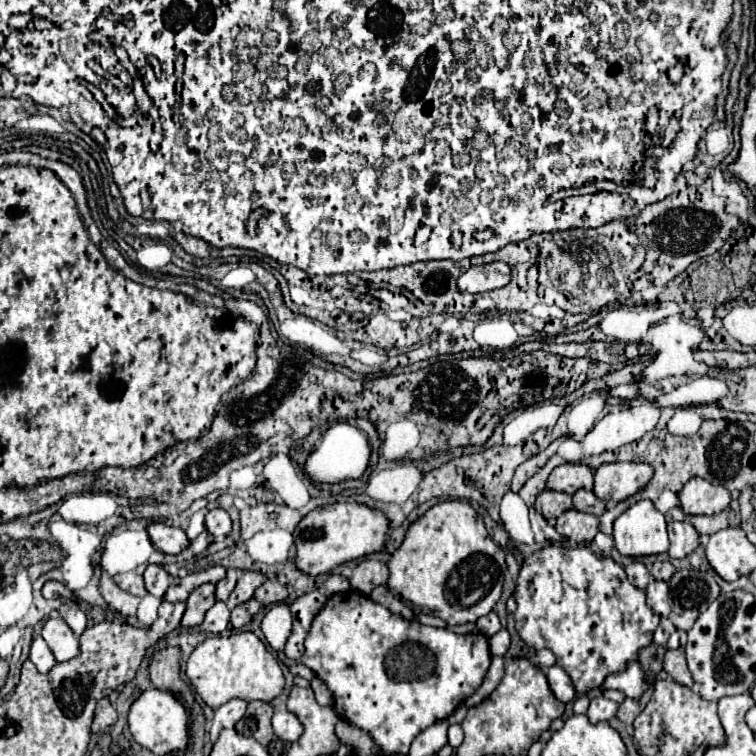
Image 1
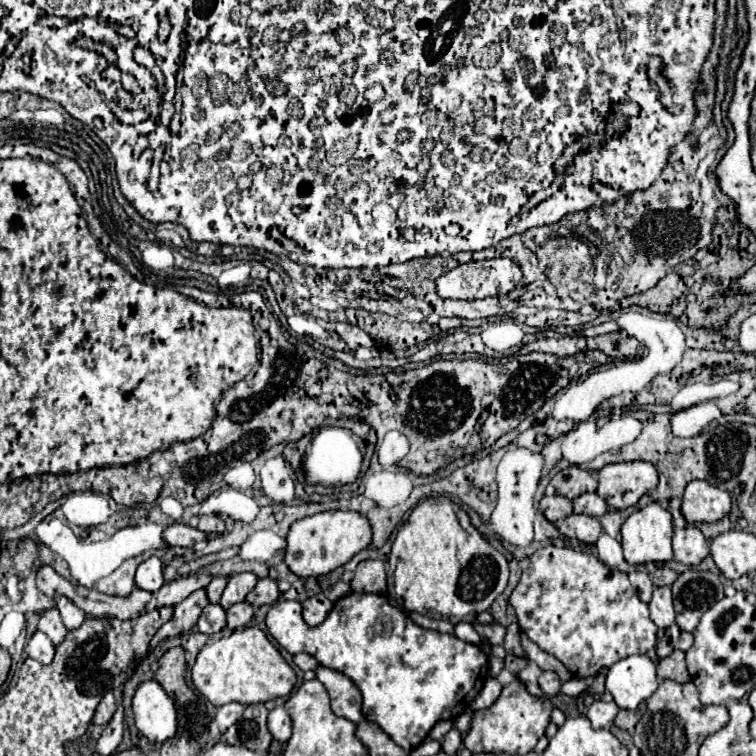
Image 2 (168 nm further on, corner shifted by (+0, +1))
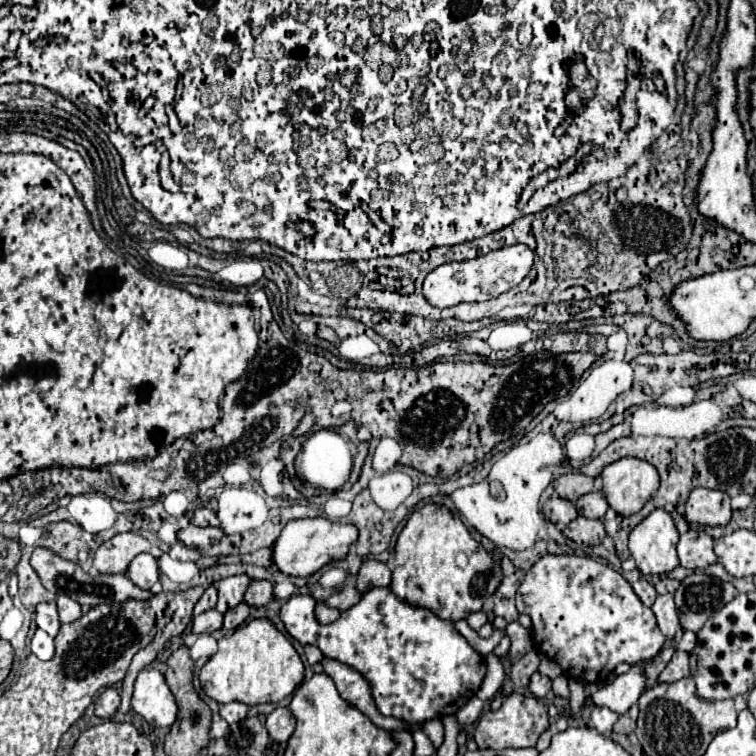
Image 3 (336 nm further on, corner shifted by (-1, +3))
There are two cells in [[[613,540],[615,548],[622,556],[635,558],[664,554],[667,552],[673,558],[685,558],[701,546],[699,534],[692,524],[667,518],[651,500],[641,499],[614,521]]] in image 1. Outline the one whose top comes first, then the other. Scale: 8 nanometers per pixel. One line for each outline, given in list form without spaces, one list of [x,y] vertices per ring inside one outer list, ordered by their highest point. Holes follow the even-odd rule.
[[[641,499],[614,521],[616,550],[629,560],[664,554],[670,547],[667,521],[651,500]]]
[[[669,519],[667,521],[667,533],[670,547],[667,554],[673,558],[685,558],[701,546],[699,534],[692,524],[683,521]]]

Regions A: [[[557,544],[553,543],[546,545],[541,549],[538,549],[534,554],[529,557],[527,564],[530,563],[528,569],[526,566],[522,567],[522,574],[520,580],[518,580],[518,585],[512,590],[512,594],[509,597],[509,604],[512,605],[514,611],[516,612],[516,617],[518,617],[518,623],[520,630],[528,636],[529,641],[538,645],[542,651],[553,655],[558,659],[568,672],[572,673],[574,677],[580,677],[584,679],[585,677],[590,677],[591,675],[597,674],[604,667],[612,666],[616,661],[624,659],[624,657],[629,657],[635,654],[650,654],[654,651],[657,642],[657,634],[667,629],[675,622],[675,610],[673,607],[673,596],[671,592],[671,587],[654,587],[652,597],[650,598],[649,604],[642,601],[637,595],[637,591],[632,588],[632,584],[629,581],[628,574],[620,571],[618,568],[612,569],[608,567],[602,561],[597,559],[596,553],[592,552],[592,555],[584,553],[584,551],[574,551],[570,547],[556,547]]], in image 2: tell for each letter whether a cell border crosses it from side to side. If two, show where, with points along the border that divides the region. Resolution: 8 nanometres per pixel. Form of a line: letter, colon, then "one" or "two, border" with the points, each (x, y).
A: two, border (649, 604), (649, 616), (660, 630)

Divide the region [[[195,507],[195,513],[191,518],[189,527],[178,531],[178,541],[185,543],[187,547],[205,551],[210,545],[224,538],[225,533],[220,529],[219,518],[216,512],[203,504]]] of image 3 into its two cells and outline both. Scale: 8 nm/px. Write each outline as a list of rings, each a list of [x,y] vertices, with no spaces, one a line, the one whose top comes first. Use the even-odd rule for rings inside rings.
[[[203,504],[195,507],[195,513],[191,518],[191,524],[196,525],[196,527],[220,527],[219,518],[217,518],[216,512],[212,511],[212,509],[204,506]]]
[[[191,524],[189,527],[178,531],[178,541],[185,543],[187,547],[195,548],[203,552],[210,545],[224,538],[224,535],[225,533],[220,527],[196,527],[196,525]]]

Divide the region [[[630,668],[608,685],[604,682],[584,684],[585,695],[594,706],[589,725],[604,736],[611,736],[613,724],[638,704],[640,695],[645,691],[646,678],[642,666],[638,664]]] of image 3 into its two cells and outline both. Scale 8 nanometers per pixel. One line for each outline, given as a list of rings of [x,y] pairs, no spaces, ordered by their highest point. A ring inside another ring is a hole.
[[[640,664],[630,668],[608,685],[604,682],[584,684],[585,695],[591,699],[593,706],[607,707],[621,716],[638,704],[640,695],[645,691],[645,673]]]
[[[594,706],[589,725],[595,727],[604,736],[611,736],[613,724],[619,719],[619,714],[607,707]]]

